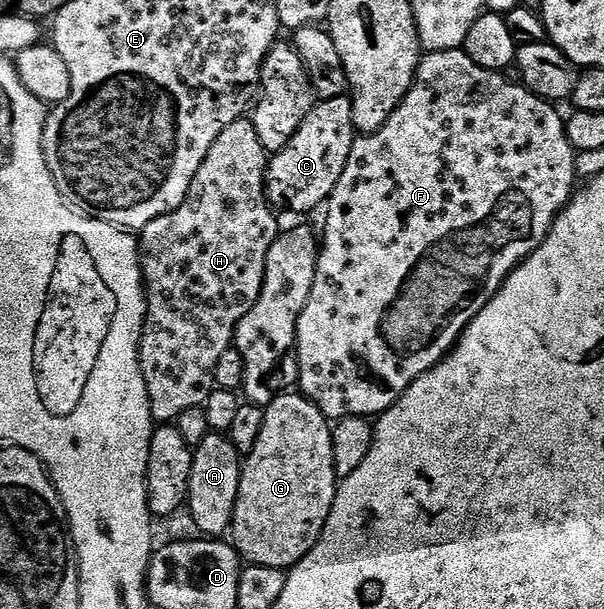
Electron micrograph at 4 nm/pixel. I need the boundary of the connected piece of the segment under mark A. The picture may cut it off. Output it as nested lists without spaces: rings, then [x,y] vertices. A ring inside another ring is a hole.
[[[209,433],[201,444],[193,448],[194,460],[190,474],[188,511],[201,534],[206,537],[222,537],[231,530],[236,509],[236,497],[240,489],[243,460],[233,441],[222,433]]]

